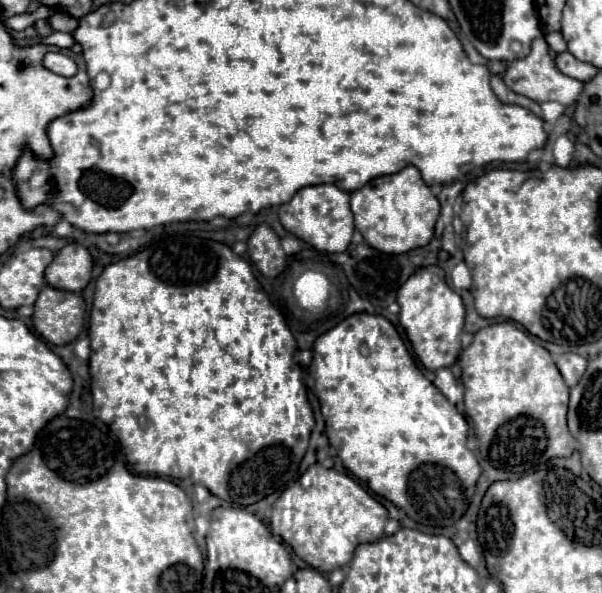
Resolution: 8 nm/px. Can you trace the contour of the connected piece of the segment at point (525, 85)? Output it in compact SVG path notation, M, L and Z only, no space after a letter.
M543 37L535 39L531 45L531 53L523 59L517 59L509 65L509 69L503 75L505 83L509 89L513 89L519 95L525 95L537 103L543 101L559 101L563 105L573 105L579 99L579 93L583 93L583 83L567 77L565 73L561 73L555 65L555 61L549 57L549 49L543 45Z

